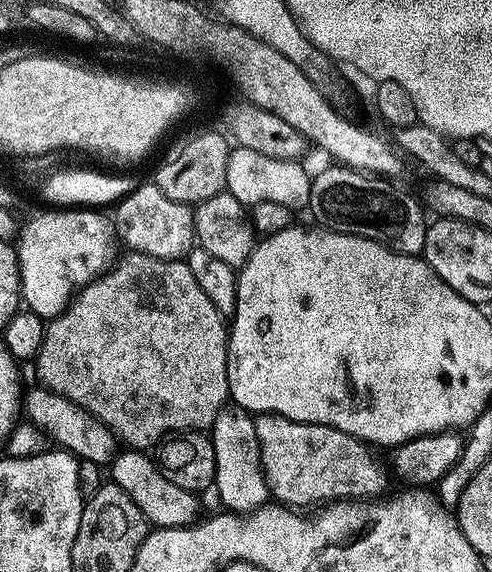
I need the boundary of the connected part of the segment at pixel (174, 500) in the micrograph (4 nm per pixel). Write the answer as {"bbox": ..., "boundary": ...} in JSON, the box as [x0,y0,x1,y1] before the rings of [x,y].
{"bbox":[111,451,198,528],"boundary":[[[118,451],[111,461],[112,468],[112,483],[118,484],[133,499],[135,506],[139,506],[139,510],[150,525],[158,528],[184,528],[186,524],[192,524],[198,519],[198,497],[194,493],[175,486],[171,478],[161,473],[158,461],[154,457],[152,460],[144,451]]]}

